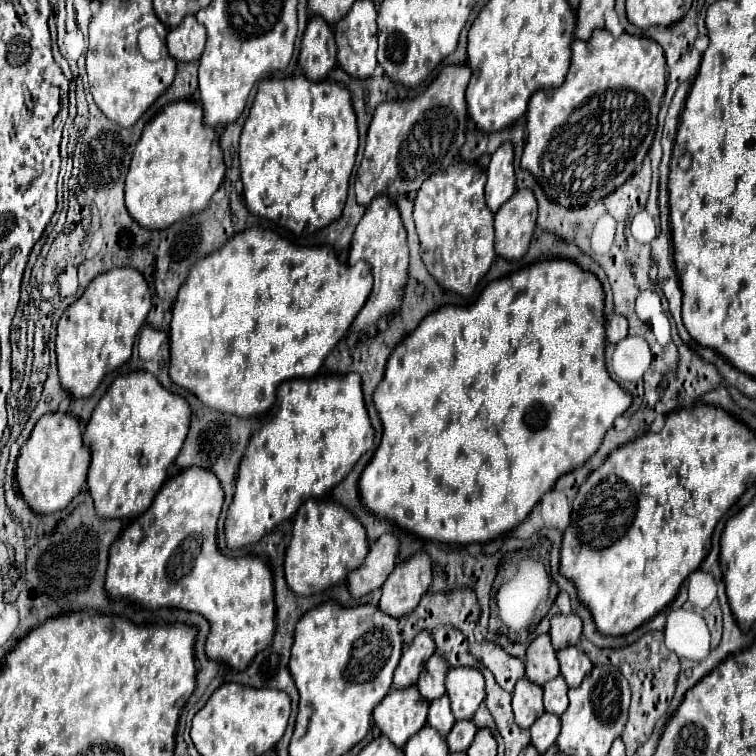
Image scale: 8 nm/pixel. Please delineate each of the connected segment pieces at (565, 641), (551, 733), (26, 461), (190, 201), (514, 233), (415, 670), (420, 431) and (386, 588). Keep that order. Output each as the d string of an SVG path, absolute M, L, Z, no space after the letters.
M576 613L570 615L554 615L550 619L550 639L552 639L552 647L556 651L576 645L582 633L582 619Z
M544 713L532 727L532 745L538 749L538 753L546 753L546 749L556 741L560 733L560 717L552 713Z
M46 413L32 429L28 441L20 447L16 459L16 485L22 499L38 515L64 509L86 483L90 449L82 443L82 431L70 413Z
M174 101L162 109L142 131L140 141L136 143L132 163L126 175L126 207L132 219L144 229L166 229L172 223L200 213L208 207L210 197L220 187L224 179L224 159L218 137L214 129L202 125L202 107L194 101Z
M518 189L496 213L496 253L508 261L520 259L530 245L536 227L536 197L530 189Z
M422 631L402 653L402 659L394 673L394 687L402 689L406 685L416 685L422 667L426 665L426 661L434 651L436 649L432 635L428 631Z
M548 259L492 281L482 291L480 299L470 307L446 305L426 315L416 331L412 331L392 351L386 365L386 375L374 391L374 405L382 421L382 441L372 461L360 475L358 489L362 491L362 505L376 517L400 525L414 537L446 545L488 543L520 525L530 515L532 507L542 499L542 495L554 487L558 477L570 473L578 465L584 465L584 461L594 455L614 419L622 415L632 403L632 395L622 389L606 371L604 298L602 285L594 273L580 269L574 261L568 259Z
M414 553L408 561L396 565L382 585L380 609L390 617L404 617L410 613L432 583L432 567L426 553Z

